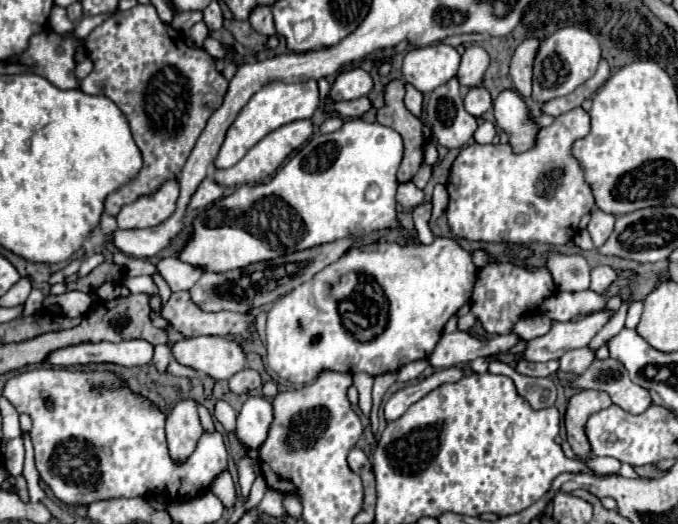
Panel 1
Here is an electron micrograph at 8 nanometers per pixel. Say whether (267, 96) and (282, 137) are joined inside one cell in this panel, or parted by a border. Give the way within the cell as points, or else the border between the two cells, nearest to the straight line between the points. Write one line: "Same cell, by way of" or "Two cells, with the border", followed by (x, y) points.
Two cells, with the border (214, 167), (230, 168), (237, 164), (255, 144), (258, 144), (273, 130), (277, 130), (277, 128), (285, 124), (295, 122), (295, 120), (310, 120)

